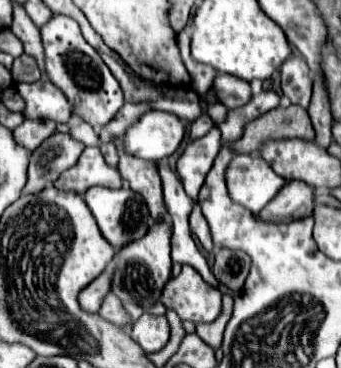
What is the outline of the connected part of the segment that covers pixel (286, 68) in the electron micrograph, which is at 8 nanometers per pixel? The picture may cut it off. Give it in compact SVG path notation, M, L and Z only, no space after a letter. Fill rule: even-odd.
M303 56L289 58L281 68L281 90L291 100L291 104L299 104L303 108L309 106L311 100L311 70Z

